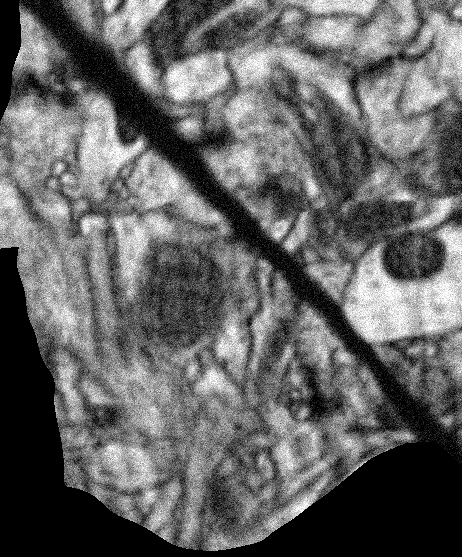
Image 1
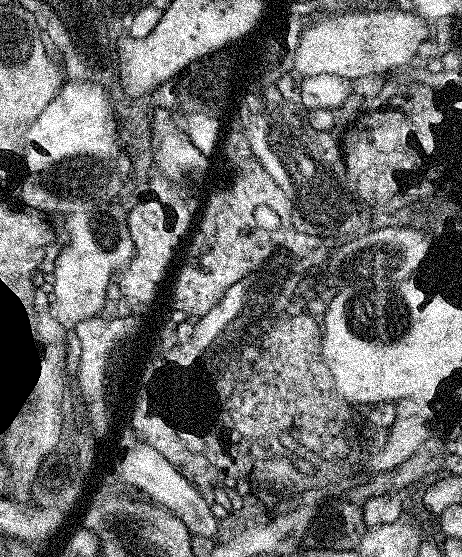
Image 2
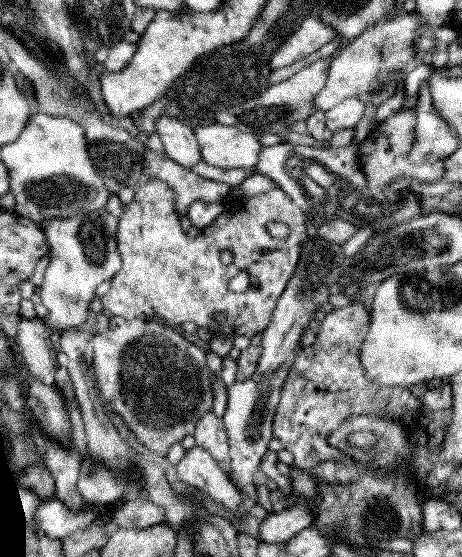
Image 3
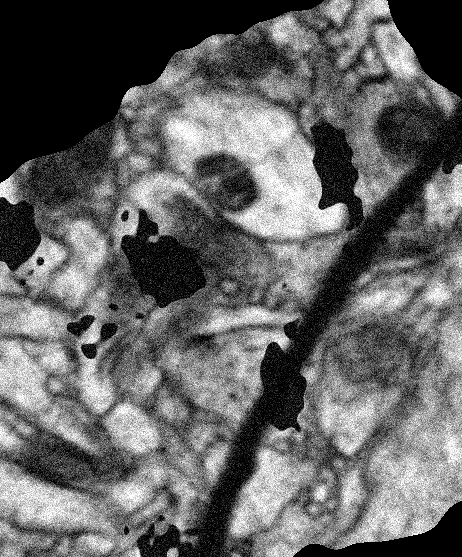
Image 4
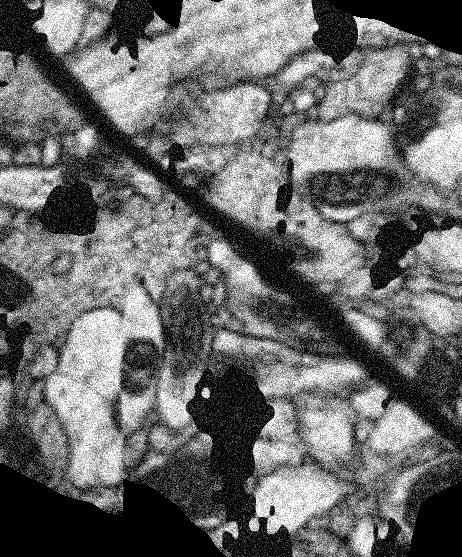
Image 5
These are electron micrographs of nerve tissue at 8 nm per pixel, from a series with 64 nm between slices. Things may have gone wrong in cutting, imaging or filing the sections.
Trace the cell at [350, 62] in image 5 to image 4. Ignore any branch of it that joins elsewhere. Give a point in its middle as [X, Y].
[353, 496]

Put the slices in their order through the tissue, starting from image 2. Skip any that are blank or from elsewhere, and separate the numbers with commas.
2, 3, 1, 4, 5

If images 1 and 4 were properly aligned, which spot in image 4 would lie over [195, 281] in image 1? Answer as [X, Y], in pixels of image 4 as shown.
[348, 353]

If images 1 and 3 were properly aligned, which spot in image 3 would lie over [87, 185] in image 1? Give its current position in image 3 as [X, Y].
[62, 305]

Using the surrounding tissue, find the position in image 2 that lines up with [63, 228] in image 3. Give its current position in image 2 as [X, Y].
[70, 217]

